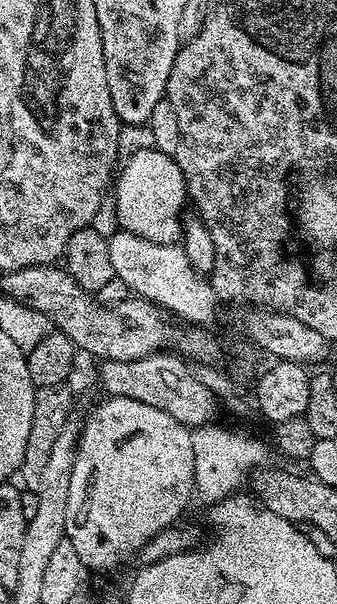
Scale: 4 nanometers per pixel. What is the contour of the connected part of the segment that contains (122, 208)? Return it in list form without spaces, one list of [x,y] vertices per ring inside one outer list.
[[[159,148],[139,150],[126,160],[112,190],[117,225],[144,240],[169,246],[179,241],[184,230],[182,205],[187,205],[186,181],[177,161]]]

